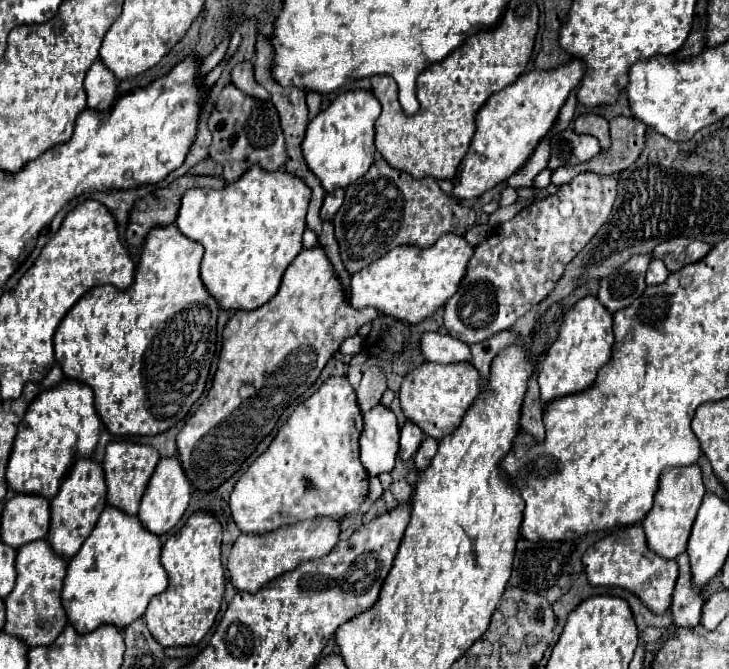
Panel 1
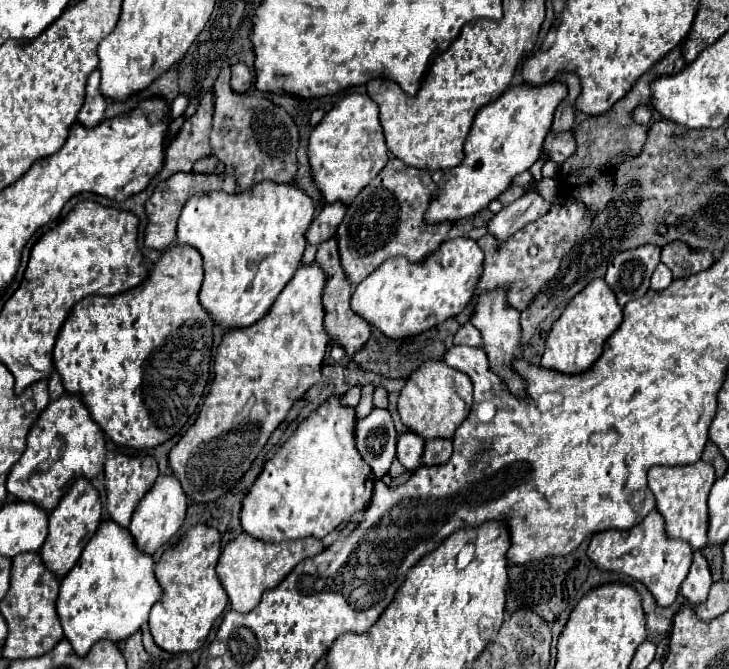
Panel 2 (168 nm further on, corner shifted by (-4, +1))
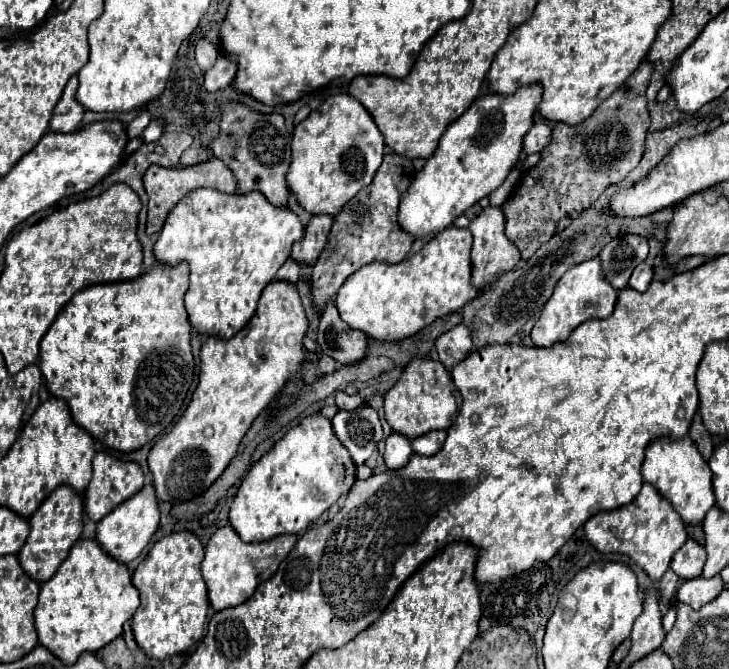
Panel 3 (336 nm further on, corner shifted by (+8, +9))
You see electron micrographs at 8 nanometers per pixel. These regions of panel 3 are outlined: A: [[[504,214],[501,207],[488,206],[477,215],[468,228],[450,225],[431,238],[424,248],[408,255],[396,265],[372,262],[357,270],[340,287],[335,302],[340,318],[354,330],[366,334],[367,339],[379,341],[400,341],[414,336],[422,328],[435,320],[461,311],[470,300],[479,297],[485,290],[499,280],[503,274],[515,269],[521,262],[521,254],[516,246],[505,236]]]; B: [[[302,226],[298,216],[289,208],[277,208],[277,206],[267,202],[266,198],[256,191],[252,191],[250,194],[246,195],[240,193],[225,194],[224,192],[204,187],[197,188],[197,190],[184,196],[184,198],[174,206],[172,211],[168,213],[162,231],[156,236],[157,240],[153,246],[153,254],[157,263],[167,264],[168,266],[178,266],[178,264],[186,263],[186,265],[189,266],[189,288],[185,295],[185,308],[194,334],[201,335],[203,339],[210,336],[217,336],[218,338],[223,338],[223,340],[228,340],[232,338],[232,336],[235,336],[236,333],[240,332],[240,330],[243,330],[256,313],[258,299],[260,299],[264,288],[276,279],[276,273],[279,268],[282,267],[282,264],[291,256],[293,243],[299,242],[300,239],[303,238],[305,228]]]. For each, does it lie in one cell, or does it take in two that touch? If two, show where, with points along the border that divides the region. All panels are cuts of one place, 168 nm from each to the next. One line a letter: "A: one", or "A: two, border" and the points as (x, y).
A: two, border (468, 228), (472, 237), (470, 248), (471, 281), (475, 285), (483, 286), (486, 289)
B: one

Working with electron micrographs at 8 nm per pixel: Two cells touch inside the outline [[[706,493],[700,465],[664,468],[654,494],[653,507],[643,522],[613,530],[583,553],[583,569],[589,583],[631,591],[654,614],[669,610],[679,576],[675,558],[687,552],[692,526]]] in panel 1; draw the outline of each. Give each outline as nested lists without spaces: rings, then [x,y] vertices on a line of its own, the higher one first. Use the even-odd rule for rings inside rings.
[[[700,465],[664,468],[654,494],[653,507],[642,522],[649,550],[666,559],[675,559],[687,552],[692,526],[706,493]]]
[[[642,522],[617,528],[606,537],[597,540],[583,553],[582,563],[590,584],[599,587],[616,586],[631,591],[654,614],[665,613],[672,604],[679,576],[678,562],[649,550]]]

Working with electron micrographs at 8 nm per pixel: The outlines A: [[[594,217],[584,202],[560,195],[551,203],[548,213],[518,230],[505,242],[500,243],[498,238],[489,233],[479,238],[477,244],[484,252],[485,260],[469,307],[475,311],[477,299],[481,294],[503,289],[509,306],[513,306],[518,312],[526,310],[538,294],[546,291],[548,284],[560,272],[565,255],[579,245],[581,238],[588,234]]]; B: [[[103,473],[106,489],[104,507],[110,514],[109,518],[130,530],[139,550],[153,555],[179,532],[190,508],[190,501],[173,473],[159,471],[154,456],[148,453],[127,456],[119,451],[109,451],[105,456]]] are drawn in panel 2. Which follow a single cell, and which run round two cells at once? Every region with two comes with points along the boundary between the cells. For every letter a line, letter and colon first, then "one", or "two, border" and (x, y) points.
A: one
B: two, border (160, 472), (155, 477), (151, 487), (139, 500), (131, 515), (128, 527)

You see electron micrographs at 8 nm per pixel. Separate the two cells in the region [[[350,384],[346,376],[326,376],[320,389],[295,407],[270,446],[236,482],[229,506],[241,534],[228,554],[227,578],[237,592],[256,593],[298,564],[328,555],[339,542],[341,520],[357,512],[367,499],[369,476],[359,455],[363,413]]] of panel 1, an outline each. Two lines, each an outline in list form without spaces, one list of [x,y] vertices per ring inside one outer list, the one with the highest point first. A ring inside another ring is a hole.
[[[326,376],[320,389],[295,407],[270,446],[241,475],[229,497],[231,517],[241,534],[272,534],[285,526],[318,518],[342,520],[348,514],[357,512],[365,502],[369,476],[359,455],[363,413],[350,384],[346,376]]]
[[[318,518],[285,526],[272,534],[240,534],[228,554],[227,578],[237,592],[256,593],[273,579],[296,569],[298,564],[325,557],[339,542],[341,520]]]

